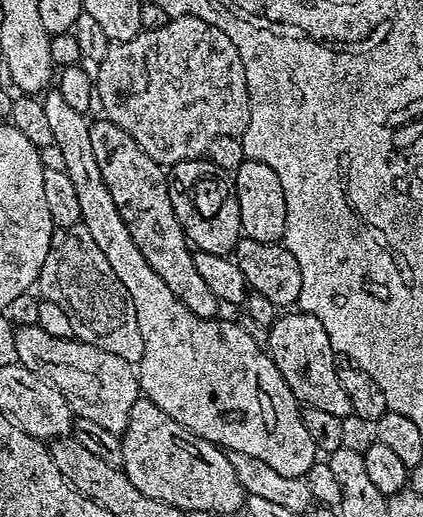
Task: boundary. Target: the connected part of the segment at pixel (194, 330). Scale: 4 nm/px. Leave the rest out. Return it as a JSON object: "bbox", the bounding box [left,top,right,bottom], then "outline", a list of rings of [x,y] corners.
{"bbox":[42,91,317,477],"outline":[[[58,91],[48,92],[46,96],[42,98],[45,116],[53,130],[54,148],[63,152],[61,168],[69,175],[69,179],[73,179],[73,188],[77,190],[77,204],[83,216],[81,224],[89,231],[89,235],[93,235],[93,243],[97,243],[105,259],[109,259],[113,275],[121,279],[125,291],[129,291],[129,299],[133,299],[133,311],[137,311],[137,327],[141,327],[141,339],[145,339],[145,351],[137,366],[142,396],[161,407],[169,419],[177,419],[181,427],[196,433],[201,439],[212,441],[214,445],[231,453],[253,455],[253,459],[269,463],[269,467],[273,467],[280,475],[304,477],[317,460],[317,450],[313,439],[309,439],[309,431],[305,431],[300,402],[296,401],[285,379],[281,379],[281,371],[277,371],[266,348],[260,342],[259,345],[255,342],[253,334],[246,333],[241,326],[231,321],[193,315],[193,311],[189,311],[189,307],[185,307],[185,303],[181,303],[181,299],[177,299],[177,295],[165,287],[161,275],[157,275],[157,271],[145,263],[145,255],[137,251],[137,243],[133,243],[129,227],[125,227],[125,219],[121,219],[121,211],[117,211],[117,203],[113,203],[113,195],[109,195],[97,155],[93,155],[92,122],[84,114],[73,111],[73,107],[61,99]]]}

